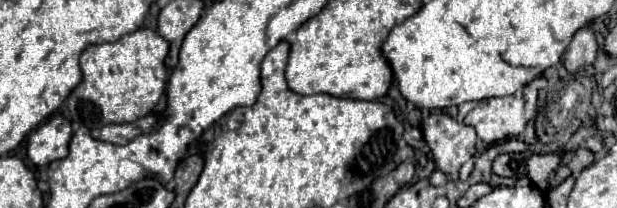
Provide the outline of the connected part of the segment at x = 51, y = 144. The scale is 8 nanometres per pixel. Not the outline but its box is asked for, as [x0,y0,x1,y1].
[26,115,71,167]

